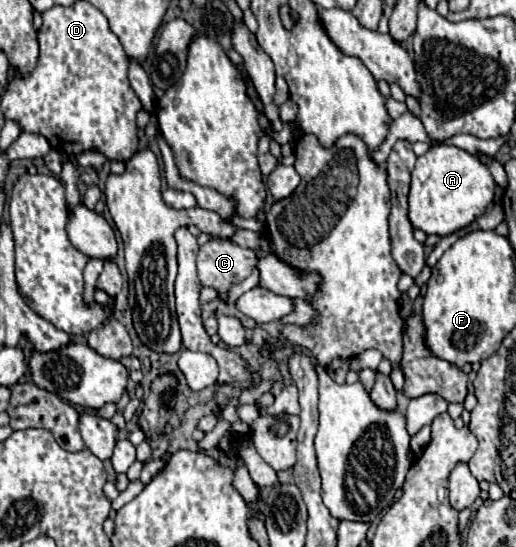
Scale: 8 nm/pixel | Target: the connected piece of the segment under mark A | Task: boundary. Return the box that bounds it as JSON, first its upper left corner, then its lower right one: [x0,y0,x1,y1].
[409,146,495,236]

